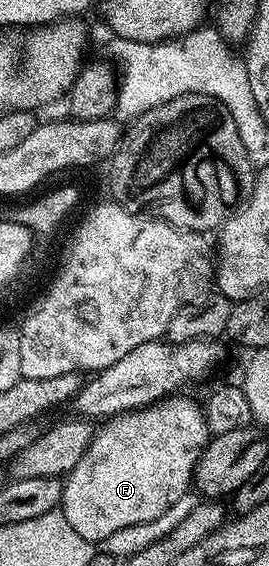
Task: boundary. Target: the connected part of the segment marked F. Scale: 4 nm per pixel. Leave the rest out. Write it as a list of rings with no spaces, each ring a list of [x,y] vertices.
[[[164,398],[149,407],[116,415],[107,422],[101,423],[99,425],[101,428],[97,427],[95,429],[86,454],[82,454],[82,458],[78,458],[78,466],[74,466],[74,470],[70,470],[63,481],[64,492],[60,495],[60,508],[66,518],[66,522],[70,522],[70,526],[74,526],[74,530],[78,530],[78,534],[82,534],[82,538],[93,542],[101,542],[110,538],[115,532],[125,530],[128,526],[138,526],[139,523],[154,522],[164,510],[169,510],[170,506],[173,506],[178,498],[181,498],[182,495],[189,492],[193,487],[196,464],[200,460],[200,454],[204,451],[204,447],[210,439],[208,424],[204,421],[204,409],[199,403],[195,404],[192,400],[172,399],[176,398]]]

